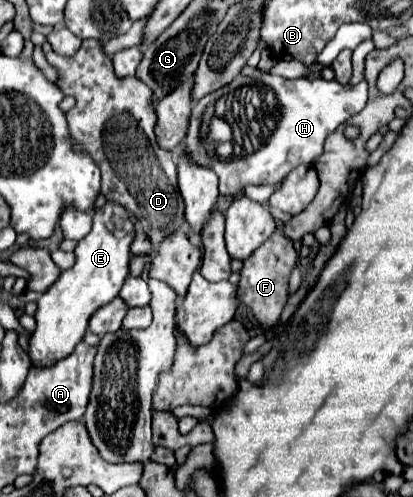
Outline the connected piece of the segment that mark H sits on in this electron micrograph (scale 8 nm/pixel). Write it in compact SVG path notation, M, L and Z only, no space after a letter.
M264 75L260 85L266 87L268 97L274 97L274 101L268 101L268 105L264 107L264 115L262 119L266 119L266 127L262 127L260 137L262 137L262 145L254 153L248 157L240 157L240 159L228 159L228 161L220 161L216 157L210 157L204 145L204 135L202 135L202 117L204 117L204 109L202 103L198 103L192 111L190 117L190 129L186 135L186 151L190 151L192 159L198 165L210 167L218 179L220 179L220 195L238 195L246 185L254 183L254 185L278 185L294 167L302 165L302 163L312 163L318 155L322 155L322 147L324 141L330 133L334 133L342 123L346 123L352 115L360 113L366 105L368 99L368 85L366 81L356 83L354 87L350 87L348 83L342 85L336 79L326 81L322 77L304 77L304 79L286 79L286 77L278 77L278 75Z

